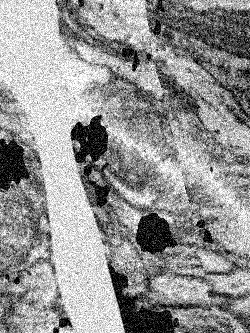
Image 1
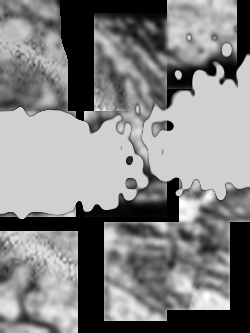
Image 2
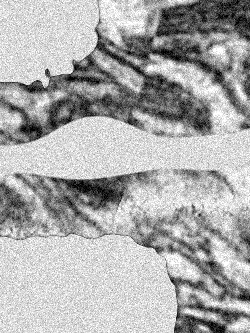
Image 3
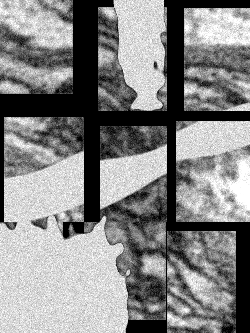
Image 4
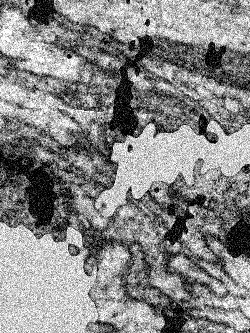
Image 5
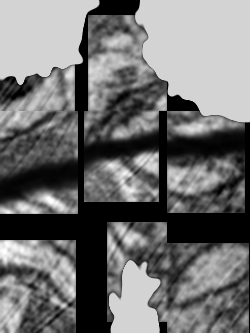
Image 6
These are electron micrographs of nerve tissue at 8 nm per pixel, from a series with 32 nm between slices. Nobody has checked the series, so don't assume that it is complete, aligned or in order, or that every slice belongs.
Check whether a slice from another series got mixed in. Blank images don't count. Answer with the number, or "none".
6

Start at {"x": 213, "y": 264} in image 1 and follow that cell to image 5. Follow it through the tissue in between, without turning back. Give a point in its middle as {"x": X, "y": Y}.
{"x": 177, "y": 264}

